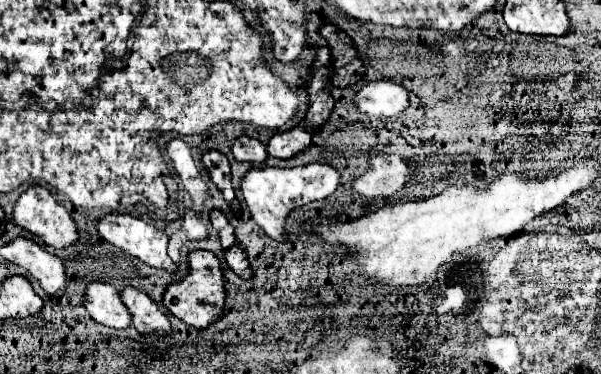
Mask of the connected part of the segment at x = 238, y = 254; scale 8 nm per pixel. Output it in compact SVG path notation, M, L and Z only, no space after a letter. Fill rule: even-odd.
M232 244L228 250L224 250L224 260L234 270L240 278L250 278L250 264L244 254L244 246L240 248L238 244Z

